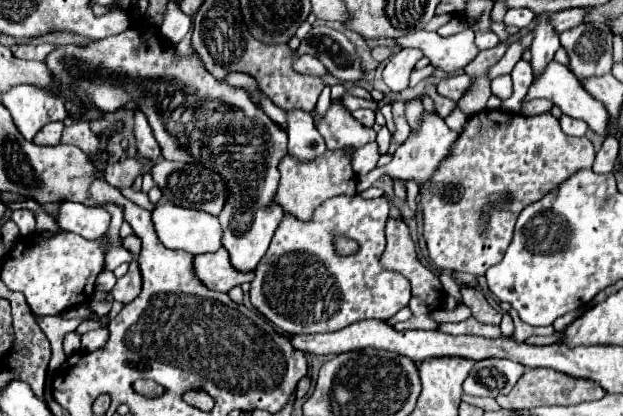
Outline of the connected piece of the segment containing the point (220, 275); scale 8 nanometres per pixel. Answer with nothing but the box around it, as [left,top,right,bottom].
[194,248,254,292]

